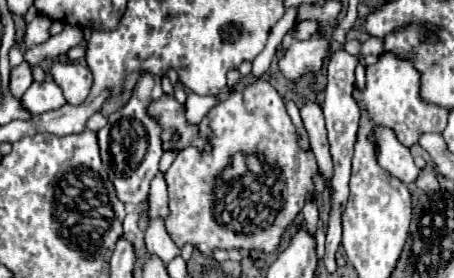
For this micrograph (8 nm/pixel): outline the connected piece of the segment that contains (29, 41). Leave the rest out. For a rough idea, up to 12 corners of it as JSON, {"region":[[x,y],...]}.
{"region":[[36,16],[26,26],[24,50],[50,38],[52,20]]}

